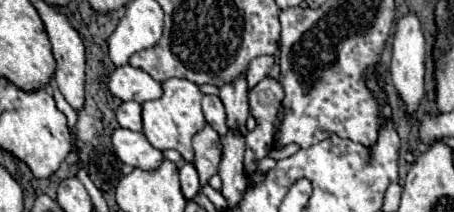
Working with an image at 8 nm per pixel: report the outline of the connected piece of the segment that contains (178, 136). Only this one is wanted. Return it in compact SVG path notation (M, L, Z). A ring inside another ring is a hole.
M167 79L163 85L163 97L155 101L143 103L143 133L153 147L159 151L177 149L185 161L193 161L193 147L191 137L207 125L201 113L201 97L203 93L199 87L187 79Z

